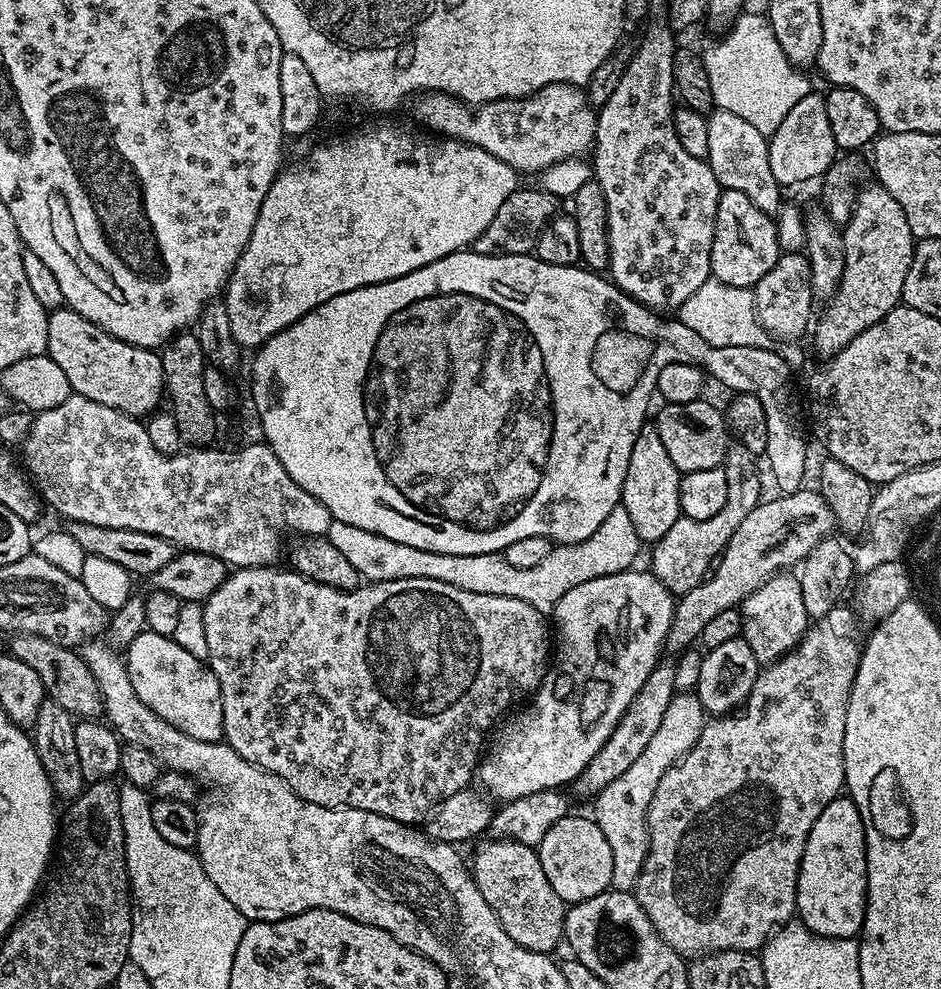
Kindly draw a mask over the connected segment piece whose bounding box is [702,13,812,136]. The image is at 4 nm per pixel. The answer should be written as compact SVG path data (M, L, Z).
M741 13L721 36L702 52L713 103L769 136L781 125L791 107L812 90L812 84L807 75L786 58L765 15Z

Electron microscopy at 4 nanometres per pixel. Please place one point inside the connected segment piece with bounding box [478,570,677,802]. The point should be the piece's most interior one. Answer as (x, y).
(609, 633)

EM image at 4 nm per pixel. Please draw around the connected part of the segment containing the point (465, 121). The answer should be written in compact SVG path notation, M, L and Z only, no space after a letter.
M575 84L542 86L542 90L533 92L530 96L521 96L519 100L495 100L489 104L481 104L475 110L455 96L438 92L421 92L411 104L412 112L416 115L415 123L423 126L429 133L443 134L464 144L478 146L494 154L494 158L502 158L502 162L509 164L517 174L542 174L558 162L591 153L596 142L597 109L590 103L585 89Z

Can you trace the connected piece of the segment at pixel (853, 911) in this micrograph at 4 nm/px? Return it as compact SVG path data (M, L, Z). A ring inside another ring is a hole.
M837 798L818 814L818 822L810 826L804 853L800 859L796 883L796 910L799 923L805 924L815 936L846 938L851 940L861 935L864 926L864 907L868 897L866 874L866 834L862 814L851 798Z

